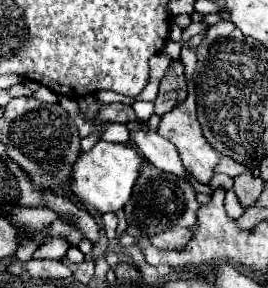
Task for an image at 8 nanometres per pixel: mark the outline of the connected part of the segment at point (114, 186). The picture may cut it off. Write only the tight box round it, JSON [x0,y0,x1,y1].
[72,141,144,213]

